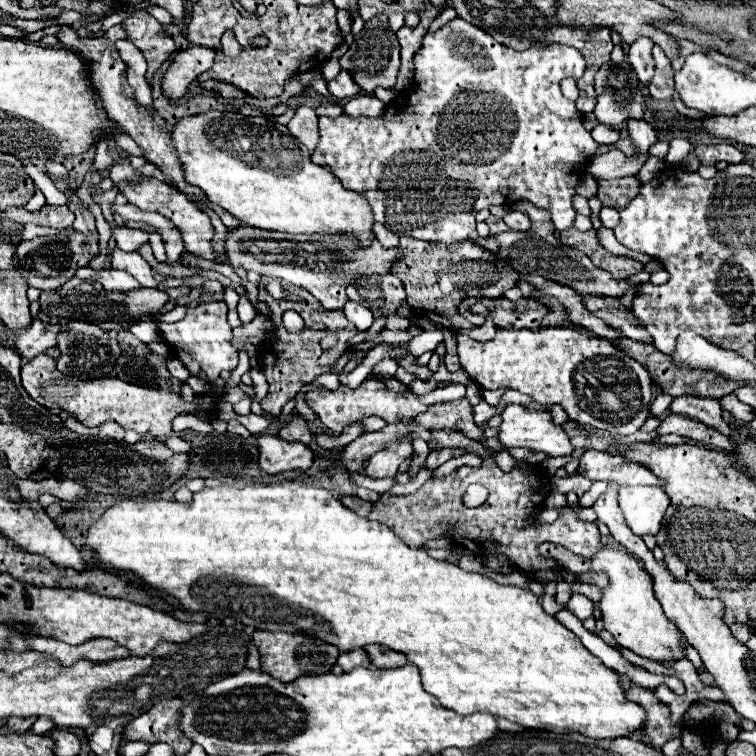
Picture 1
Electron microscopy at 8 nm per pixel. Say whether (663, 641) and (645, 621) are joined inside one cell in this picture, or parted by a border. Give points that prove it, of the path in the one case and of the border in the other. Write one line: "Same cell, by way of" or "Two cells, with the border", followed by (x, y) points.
Same cell, by way of (652, 633)

